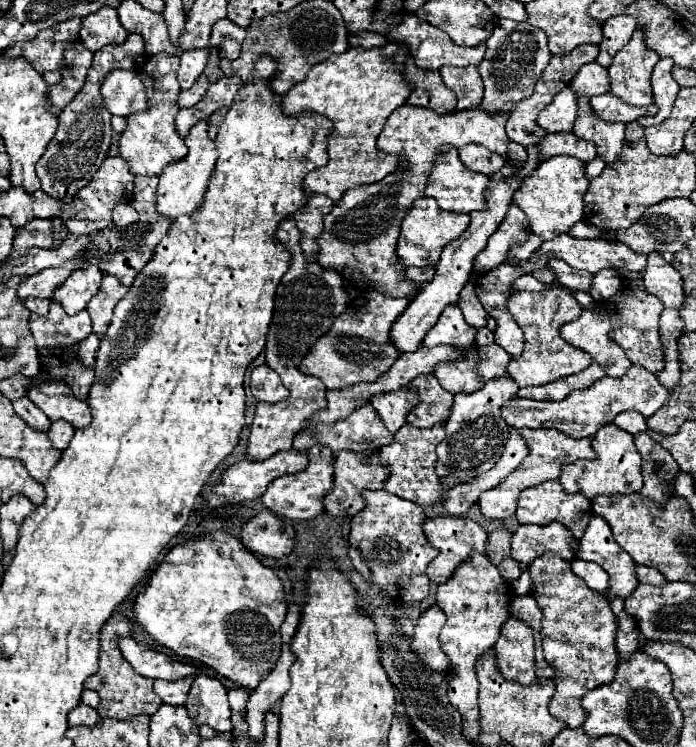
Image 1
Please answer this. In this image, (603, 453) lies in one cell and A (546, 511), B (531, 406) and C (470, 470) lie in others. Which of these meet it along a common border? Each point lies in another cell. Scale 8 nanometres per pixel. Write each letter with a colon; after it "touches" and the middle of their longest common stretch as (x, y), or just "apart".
A: touches (573, 493)
B: touches (601, 427)
C: apart

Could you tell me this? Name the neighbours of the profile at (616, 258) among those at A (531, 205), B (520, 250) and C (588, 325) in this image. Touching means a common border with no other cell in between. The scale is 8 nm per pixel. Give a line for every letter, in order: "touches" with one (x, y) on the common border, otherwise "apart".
A: touches (554, 236)
B: touches (533, 255)
C: apart

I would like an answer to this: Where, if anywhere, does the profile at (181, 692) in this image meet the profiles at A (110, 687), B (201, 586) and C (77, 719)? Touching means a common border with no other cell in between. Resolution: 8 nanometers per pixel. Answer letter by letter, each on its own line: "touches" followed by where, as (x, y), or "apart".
A: touches (154, 690)
B: apart
C: apart

